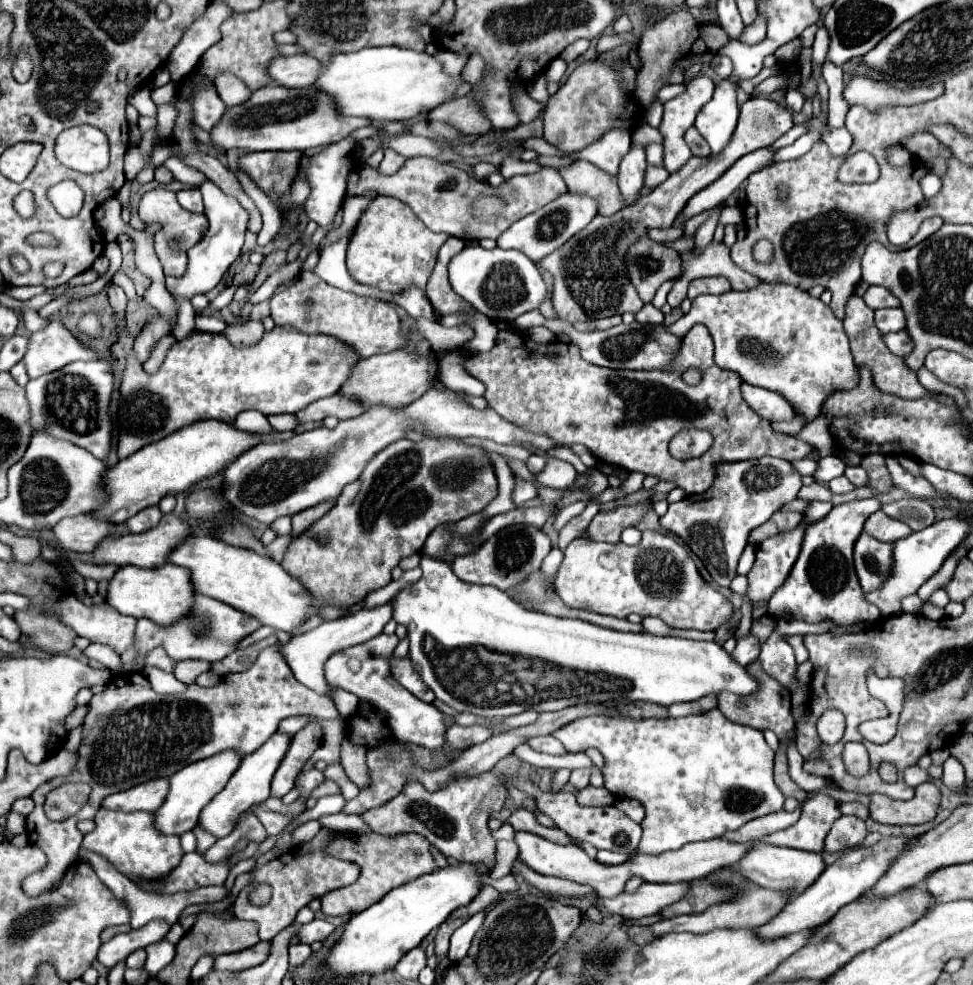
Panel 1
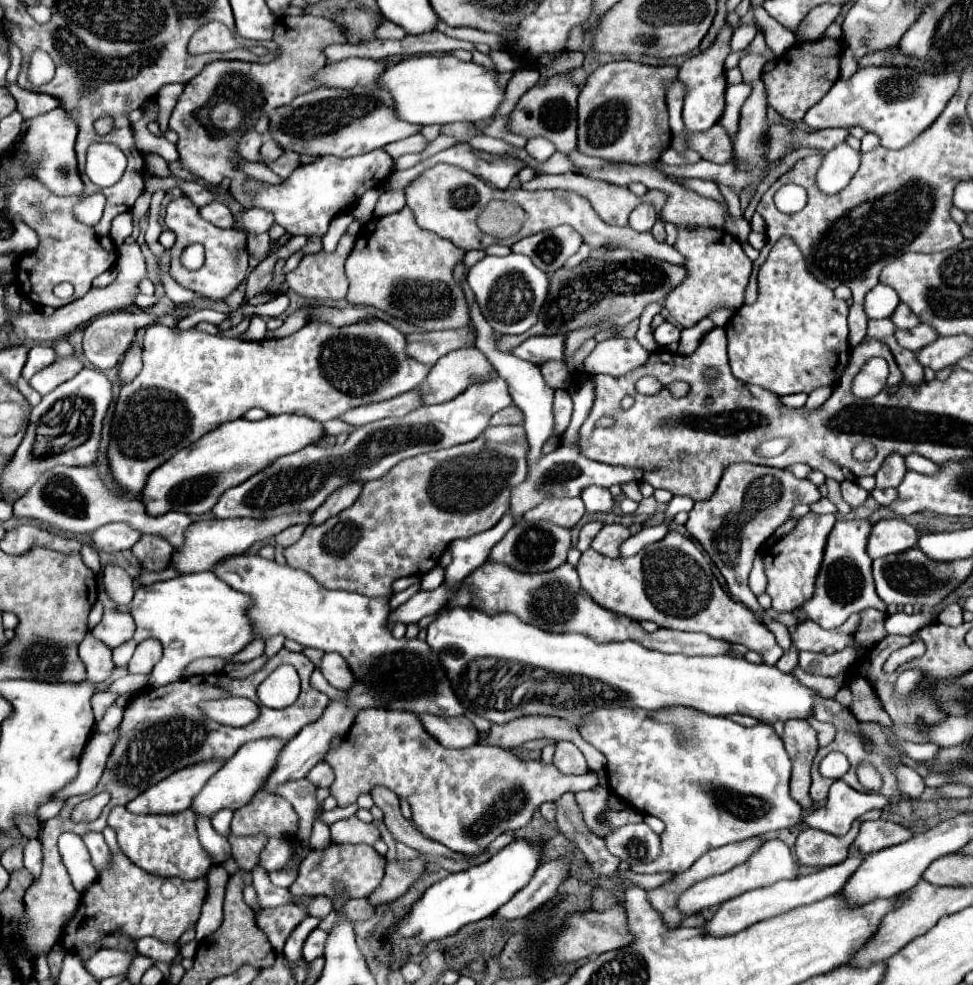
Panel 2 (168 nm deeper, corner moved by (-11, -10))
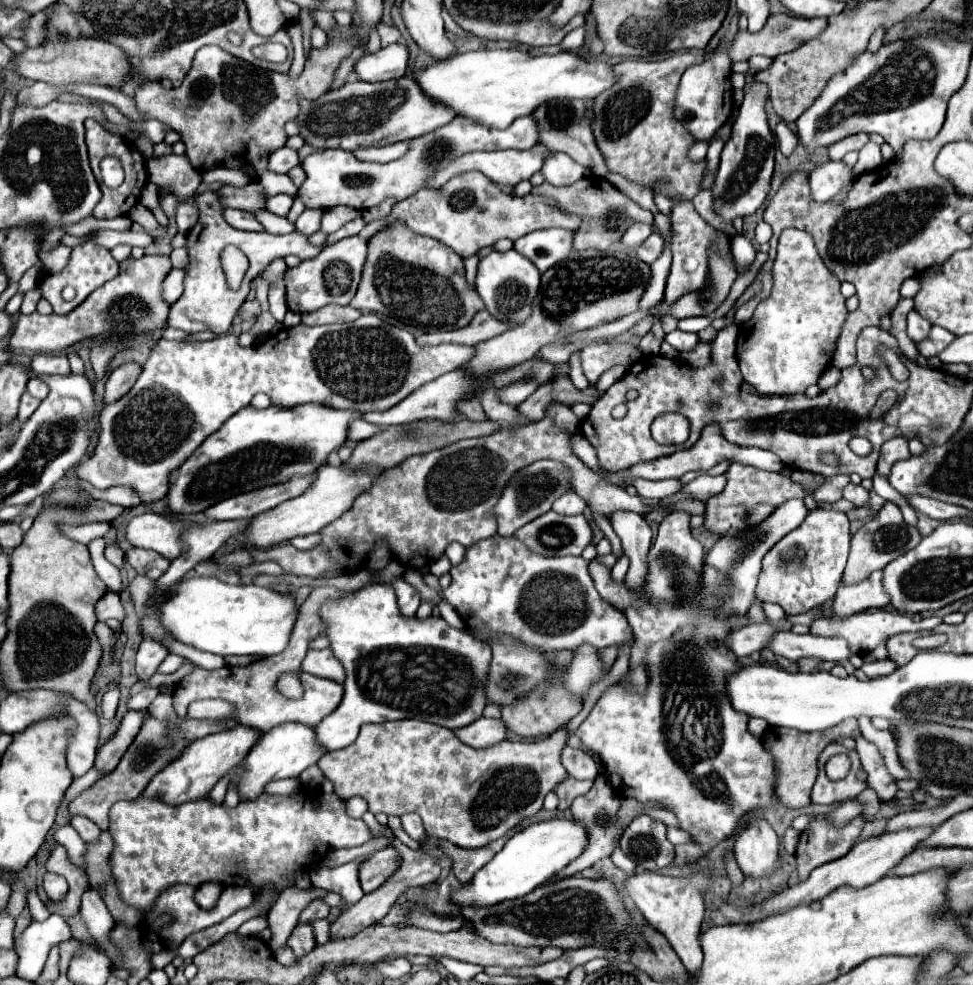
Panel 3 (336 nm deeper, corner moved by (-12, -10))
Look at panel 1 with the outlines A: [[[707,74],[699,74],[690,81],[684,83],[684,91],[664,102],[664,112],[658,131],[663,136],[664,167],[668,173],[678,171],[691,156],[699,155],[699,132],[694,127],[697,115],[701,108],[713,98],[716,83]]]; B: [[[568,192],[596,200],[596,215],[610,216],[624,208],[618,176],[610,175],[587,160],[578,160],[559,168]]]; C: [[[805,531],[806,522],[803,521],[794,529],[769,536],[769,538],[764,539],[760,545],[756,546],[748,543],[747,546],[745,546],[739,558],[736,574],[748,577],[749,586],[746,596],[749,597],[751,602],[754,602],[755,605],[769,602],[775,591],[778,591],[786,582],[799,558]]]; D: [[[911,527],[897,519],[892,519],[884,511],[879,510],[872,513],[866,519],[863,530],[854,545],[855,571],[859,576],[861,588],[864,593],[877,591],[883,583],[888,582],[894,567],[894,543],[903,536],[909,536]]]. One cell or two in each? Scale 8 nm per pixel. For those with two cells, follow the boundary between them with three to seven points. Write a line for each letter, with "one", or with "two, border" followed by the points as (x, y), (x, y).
A: two, border (693, 126), (683, 136), (692, 155)
B: one
C: two, border (756, 546), (754, 561), (746, 575)
D: two, border (862, 532), (864, 531), (880, 541), (893, 544)

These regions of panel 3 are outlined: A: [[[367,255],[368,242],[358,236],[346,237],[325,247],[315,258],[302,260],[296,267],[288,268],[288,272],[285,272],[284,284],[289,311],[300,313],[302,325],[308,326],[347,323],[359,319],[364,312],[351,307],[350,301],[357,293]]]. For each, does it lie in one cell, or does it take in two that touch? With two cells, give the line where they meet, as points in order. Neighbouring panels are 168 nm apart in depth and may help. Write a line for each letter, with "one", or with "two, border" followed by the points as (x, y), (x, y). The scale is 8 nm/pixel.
A: two, border (349, 306), (329, 303), (301, 315)

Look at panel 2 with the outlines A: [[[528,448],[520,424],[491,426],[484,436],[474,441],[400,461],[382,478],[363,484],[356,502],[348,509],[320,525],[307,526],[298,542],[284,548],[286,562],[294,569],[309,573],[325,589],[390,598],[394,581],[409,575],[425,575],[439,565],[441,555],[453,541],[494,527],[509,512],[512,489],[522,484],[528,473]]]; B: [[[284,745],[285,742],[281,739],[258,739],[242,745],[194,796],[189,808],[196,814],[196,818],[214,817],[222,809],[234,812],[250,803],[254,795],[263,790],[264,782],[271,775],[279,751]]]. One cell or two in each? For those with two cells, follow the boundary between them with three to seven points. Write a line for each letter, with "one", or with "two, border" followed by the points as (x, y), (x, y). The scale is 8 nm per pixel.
A: one
B: one

